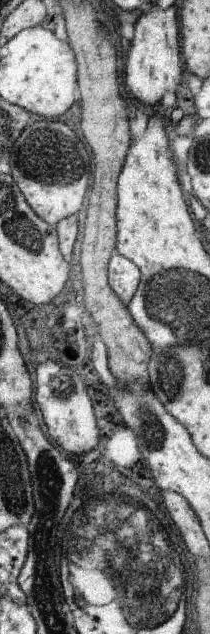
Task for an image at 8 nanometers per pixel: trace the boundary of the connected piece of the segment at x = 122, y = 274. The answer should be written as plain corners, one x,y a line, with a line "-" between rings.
114,252
110,261
110,288
123,300
125,306
129,304
141,284
141,272
130,259

